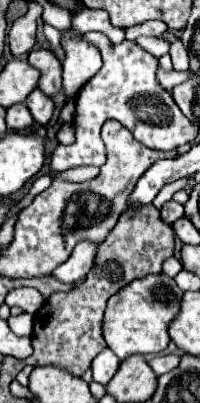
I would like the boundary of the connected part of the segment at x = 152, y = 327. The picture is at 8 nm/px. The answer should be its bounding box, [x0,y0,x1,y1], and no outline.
[103,274,183,360]

